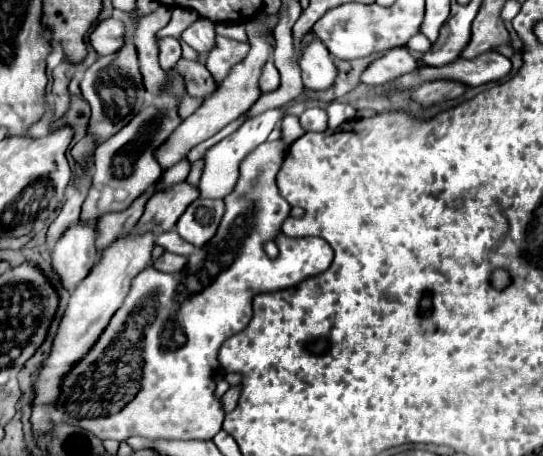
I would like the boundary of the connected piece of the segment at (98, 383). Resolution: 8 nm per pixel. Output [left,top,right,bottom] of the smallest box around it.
[57,141,319,439]

